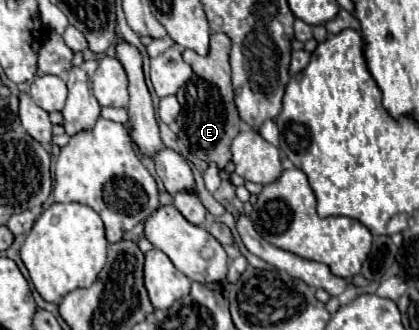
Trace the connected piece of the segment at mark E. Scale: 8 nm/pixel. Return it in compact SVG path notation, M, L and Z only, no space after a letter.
M224 33L210 35L210 51L204 57L194 53L192 49L186 49L184 61L192 67L194 79L190 79L186 85L182 85L182 89L176 93L176 97L182 105L178 123L180 123L180 129L188 137L190 153L198 159L216 163L218 171L224 171L224 167L228 165L228 161L232 157L232 153L230 153L232 137L236 137L236 133L240 133L240 125L242 125L236 105L234 105L228 53L230 53L230 39Z

